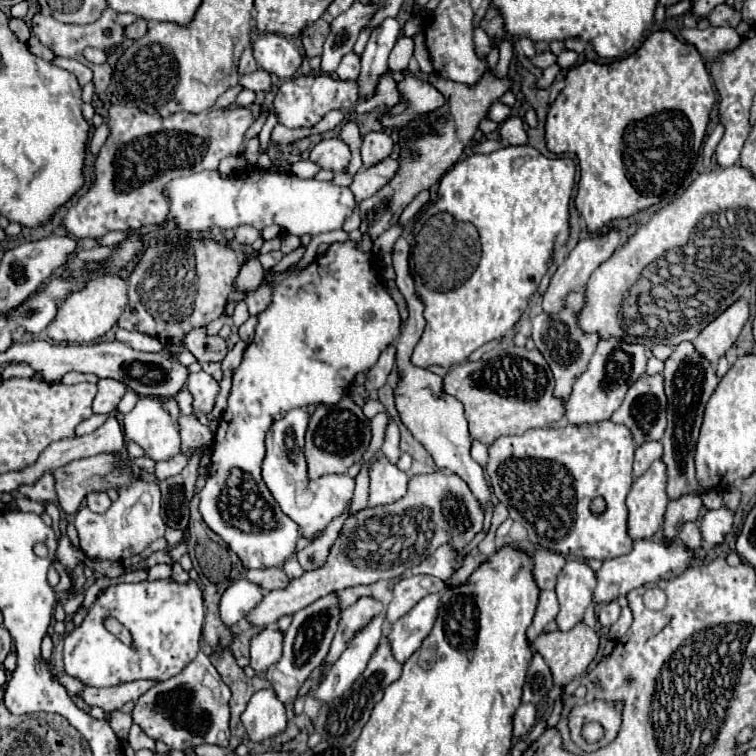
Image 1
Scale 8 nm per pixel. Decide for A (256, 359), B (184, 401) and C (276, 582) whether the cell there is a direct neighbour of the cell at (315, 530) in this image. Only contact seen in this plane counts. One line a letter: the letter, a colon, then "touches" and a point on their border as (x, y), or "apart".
A: touches (261, 465)
B: apart
C: apart

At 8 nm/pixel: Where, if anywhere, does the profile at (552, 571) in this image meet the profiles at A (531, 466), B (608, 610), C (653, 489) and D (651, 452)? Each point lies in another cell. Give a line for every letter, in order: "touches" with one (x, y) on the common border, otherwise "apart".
A: touches (554, 551)
B: apart
C: apart
D: apart

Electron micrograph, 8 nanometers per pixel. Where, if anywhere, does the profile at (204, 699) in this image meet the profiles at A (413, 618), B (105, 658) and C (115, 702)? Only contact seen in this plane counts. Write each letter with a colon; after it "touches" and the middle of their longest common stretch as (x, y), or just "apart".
A: apart
B: touches (181, 671)
C: touches (145, 691)

